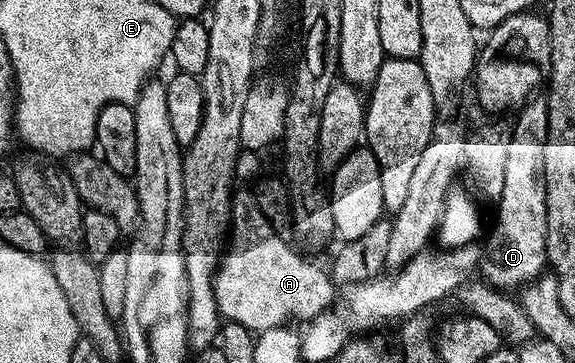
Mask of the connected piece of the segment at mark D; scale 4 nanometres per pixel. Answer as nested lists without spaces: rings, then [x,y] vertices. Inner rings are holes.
[[[545,97],[530,98],[516,116],[511,127],[504,187],[496,201],[496,220],[479,263],[481,277],[493,288],[505,292],[521,289],[537,279],[548,260],[545,150],[549,134]]]

